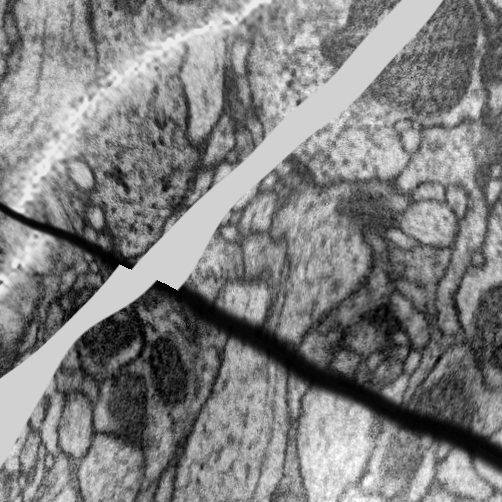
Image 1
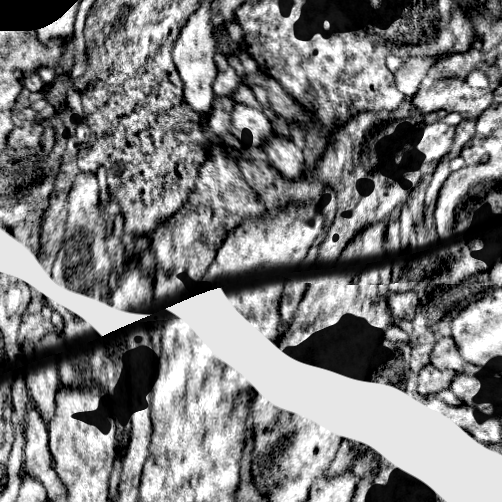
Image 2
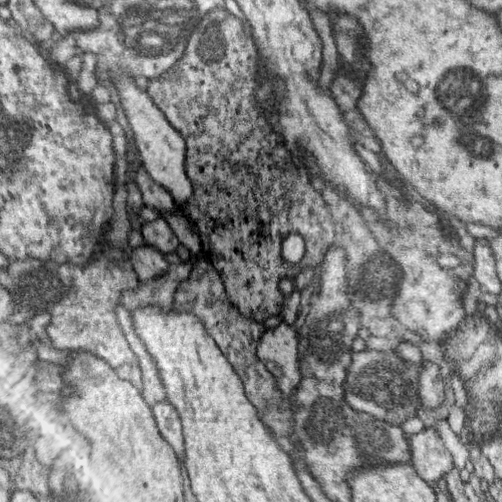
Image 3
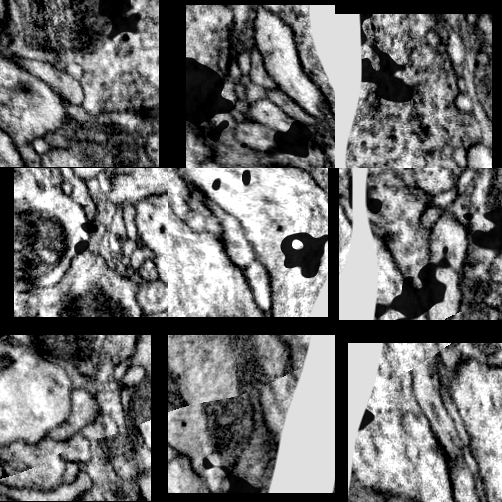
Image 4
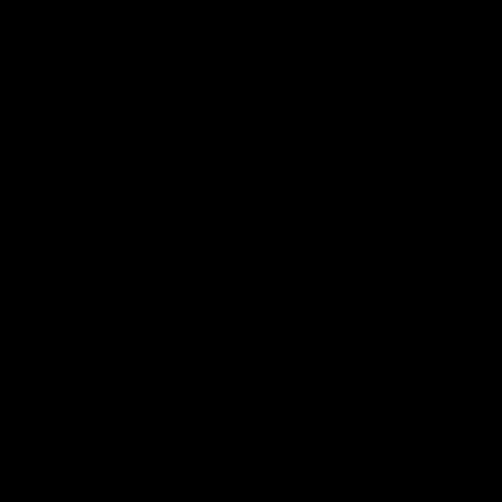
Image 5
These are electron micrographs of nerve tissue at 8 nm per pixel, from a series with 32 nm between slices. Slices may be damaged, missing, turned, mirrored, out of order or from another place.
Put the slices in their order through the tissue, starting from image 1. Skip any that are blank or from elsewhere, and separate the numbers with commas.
1, 3, 2, 4

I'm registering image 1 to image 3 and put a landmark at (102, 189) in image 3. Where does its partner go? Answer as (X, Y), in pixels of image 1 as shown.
(267, 113)

